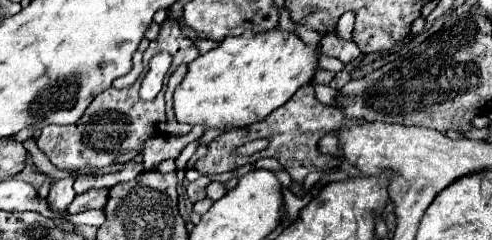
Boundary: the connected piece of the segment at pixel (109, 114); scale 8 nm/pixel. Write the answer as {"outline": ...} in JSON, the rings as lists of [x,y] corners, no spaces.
{"outline":[[[140,77],[133,86],[117,90],[107,88],[101,94],[93,98],[93,104],[85,110],[85,114],[69,126],[57,126],[49,124],[41,130],[41,136],[37,140],[37,146],[57,168],[105,168],[115,164],[115,160],[129,152],[141,152],[147,138],[155,138],[165,134],[163,124],[167,124],[165,118],[165,88],[159,92],[159,96],[151,102],[145,102],[139,98],[139,89],[143,77]]]}

